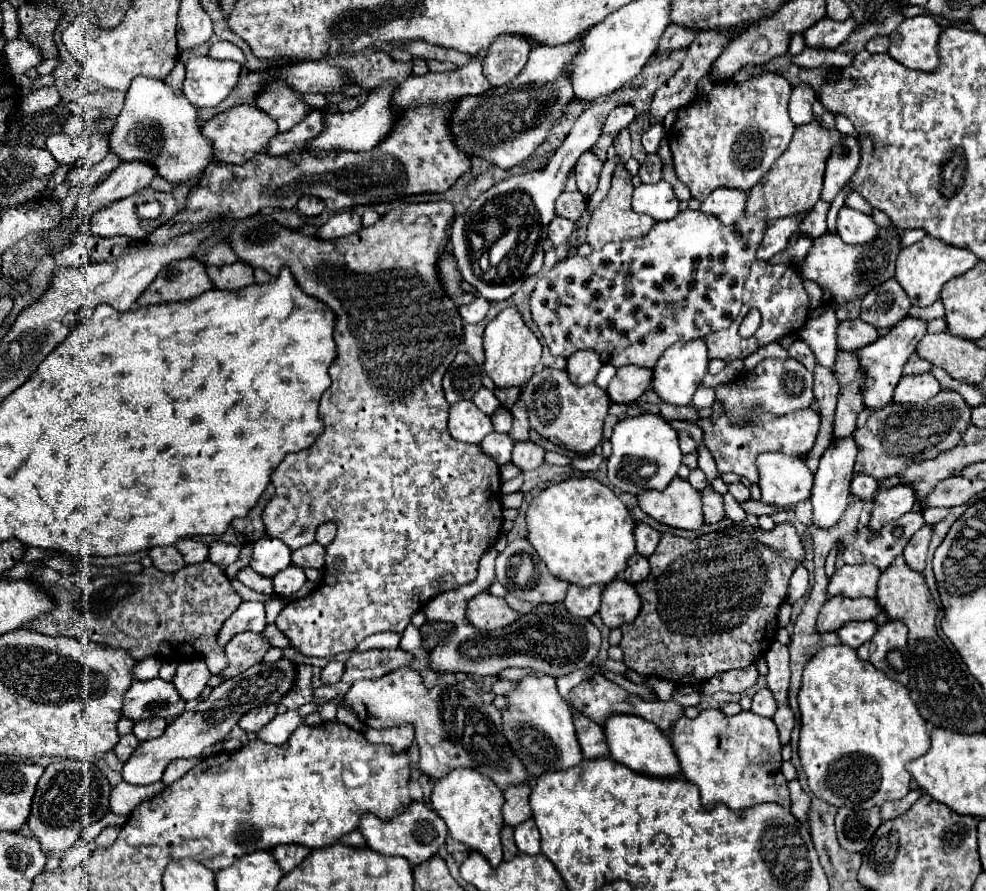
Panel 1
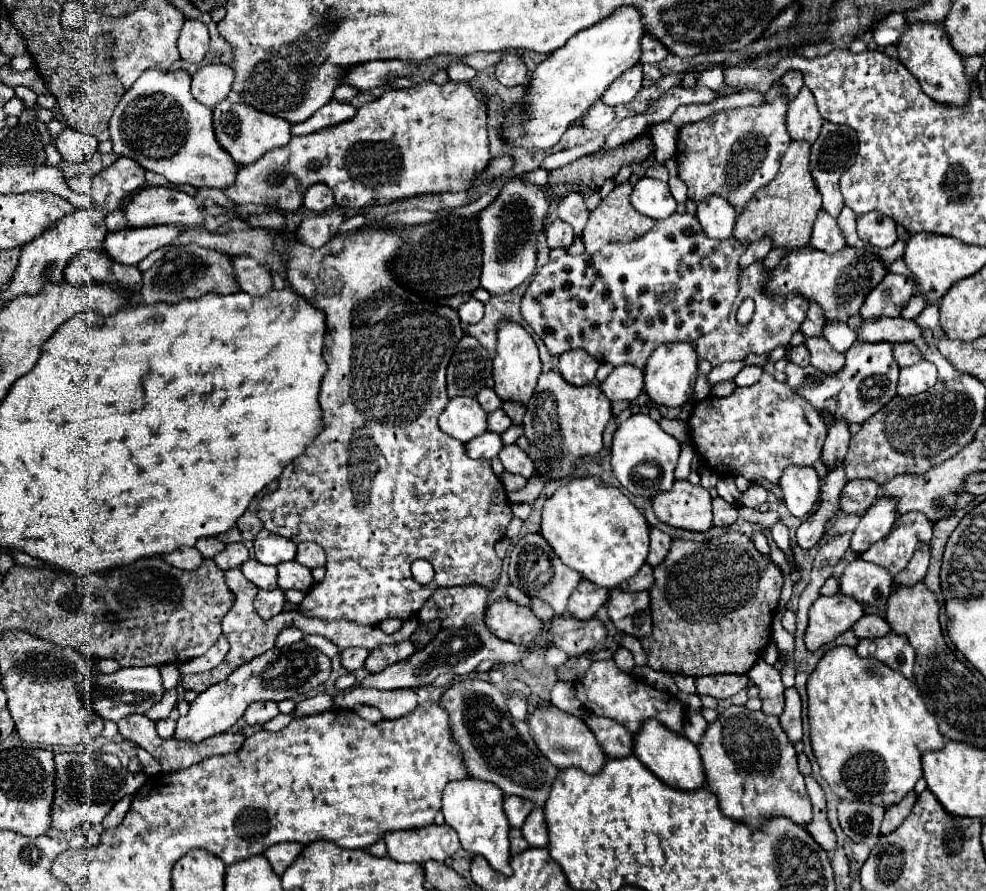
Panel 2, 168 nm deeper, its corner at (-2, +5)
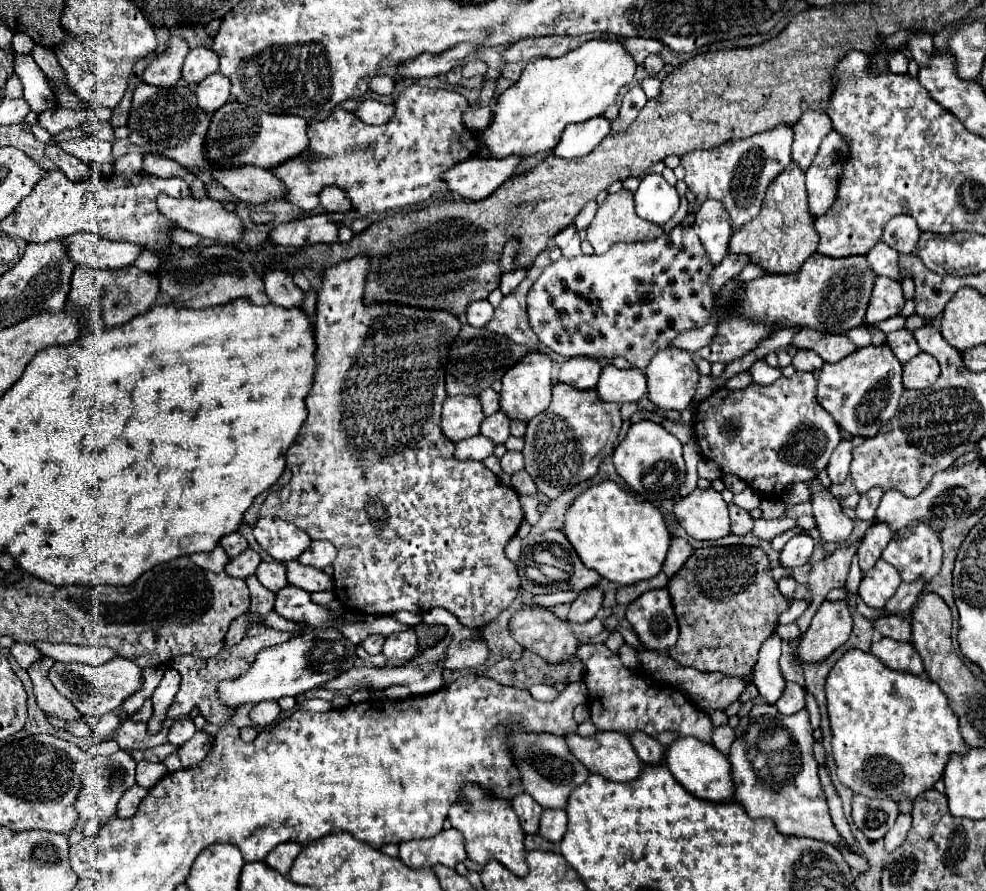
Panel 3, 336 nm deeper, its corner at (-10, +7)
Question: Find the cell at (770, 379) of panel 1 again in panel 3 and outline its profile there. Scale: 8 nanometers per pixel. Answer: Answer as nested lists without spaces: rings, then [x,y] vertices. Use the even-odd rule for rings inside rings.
[[[862,347],[842,361],[830,365],[824,363],[818,377],[818,401],[832,415],[840,429],[852,437],[876,437],[886,421],[896,413],[898,399],[904,393],[902,385],[902,363],[886,347]]]

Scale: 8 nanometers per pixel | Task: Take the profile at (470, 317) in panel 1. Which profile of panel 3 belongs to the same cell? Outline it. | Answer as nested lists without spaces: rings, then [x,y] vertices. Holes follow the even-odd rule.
[[[482,299],[482,301],[474,301],[472,305],[468,305],[468,311],[466,311],[466,319],[470,325],[476,325],[476,327],[484,327],[494,315],[494,307]]]

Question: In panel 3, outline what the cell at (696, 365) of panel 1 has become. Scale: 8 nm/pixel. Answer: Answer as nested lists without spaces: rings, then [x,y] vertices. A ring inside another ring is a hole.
[[[676,347],[660,349],[652,357],[648,367],[644,369],[644,375],[646,375],[646,381],[648,381],[648,399],[662,411],[670,411],[670,409],[684,411],[692,403],[696,383],[698,383],[698,377],[700,377],[692,353],[676,349]]]

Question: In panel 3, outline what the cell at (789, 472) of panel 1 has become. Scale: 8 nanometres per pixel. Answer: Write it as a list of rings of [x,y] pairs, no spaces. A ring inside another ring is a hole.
[[[816,479],[810,481],[810,485],[812,485],[812,507],[814,507],[812,515],[822,541],[826,543],[848,541],[854,529],[854,521],[842,511],[840,501],[836,501],[826,487],[822,487]]]

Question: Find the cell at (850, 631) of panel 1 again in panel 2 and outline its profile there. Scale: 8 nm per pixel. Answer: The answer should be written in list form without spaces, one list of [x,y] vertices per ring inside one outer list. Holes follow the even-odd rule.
[[[864,615],[860,621],[852,625],[852,631],[858,639],[876,639],[890,631],[888,623],[878,615]]]

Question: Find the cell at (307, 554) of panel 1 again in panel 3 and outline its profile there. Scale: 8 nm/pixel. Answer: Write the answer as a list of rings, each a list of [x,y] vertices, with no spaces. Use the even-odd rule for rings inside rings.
[[[314,541],[310,545],[310,549],[306,553],[300,555],[300,563],[316,567],[316,569],[324,569],[328,565],[332,565],[332,561],[336,559],[336,547],[328,541]]]

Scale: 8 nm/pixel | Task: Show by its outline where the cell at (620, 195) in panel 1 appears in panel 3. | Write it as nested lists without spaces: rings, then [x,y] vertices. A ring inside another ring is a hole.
[[[620,189],[614,195],[608,195],[606,201],[598,207],[594,221],[586,229],[588,241],[598,255],[606,253],[616,243],[636,243],[650,241],[662,235],[662,227],[648,225],[640,221],[634,213],[632,193]]]

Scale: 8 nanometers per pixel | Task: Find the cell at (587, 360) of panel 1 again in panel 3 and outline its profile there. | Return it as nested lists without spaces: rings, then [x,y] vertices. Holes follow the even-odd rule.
[[[590,357],[568,359],[566,363],[562,363],[560,373],[558,373],[560,383],[566,383],[580,391],[594,389],[598,377],[600,377],[600,363]]]

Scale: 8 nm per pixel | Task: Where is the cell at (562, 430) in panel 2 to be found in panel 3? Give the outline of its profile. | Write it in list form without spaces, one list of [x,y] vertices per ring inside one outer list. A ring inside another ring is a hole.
[[[554,385],[550,407],[528,421],[528,431],[524,435],[524,469],[534,477],[536,487],[550,499],[570,487],[592,479],[606,455],[612,455],[622,427],[620,407],[616,403],[604,403],[598,399],[596,391],[576,391],[568,385]]]

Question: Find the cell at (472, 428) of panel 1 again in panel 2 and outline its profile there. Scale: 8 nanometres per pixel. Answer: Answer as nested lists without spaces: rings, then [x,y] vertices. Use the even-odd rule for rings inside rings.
[[[454,397],[440,415],[440,429],[450,437],[468,443],[470,439],[486,433],[486,411],[474,397]]]

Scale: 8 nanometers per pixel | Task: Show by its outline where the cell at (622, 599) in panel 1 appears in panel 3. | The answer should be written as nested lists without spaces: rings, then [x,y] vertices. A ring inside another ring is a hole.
[[[652,589],[640,595],[626,611],[640,643],[650,651],[668,651],[678,639],[678,619],[668,589]]]

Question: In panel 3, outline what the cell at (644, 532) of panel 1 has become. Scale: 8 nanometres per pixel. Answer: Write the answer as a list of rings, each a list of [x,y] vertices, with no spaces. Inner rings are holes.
[[[674,537],[662,571],[664,571],[668,577],[674,577],[674,575],[682,569],[682,565],[688,561],[690,555],[692,555],[692,547],[688,545],[688,541],[686,541],[686,539],[680,539],[680,537]]]

